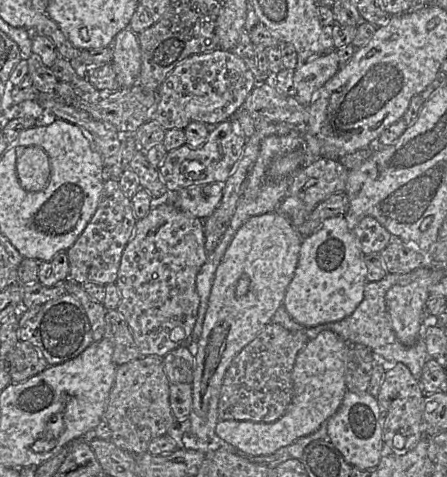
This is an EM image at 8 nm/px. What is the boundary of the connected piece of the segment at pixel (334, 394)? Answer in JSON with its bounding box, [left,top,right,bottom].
[215,331,350,456]

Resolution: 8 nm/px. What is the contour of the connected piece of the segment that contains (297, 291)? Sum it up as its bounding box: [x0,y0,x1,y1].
[283,216,366,328]

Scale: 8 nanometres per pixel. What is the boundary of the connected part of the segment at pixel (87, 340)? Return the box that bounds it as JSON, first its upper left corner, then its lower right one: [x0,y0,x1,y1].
[18,293,94,366]

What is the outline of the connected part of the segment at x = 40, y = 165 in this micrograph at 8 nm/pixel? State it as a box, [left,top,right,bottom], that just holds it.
[16,146,50,191]

